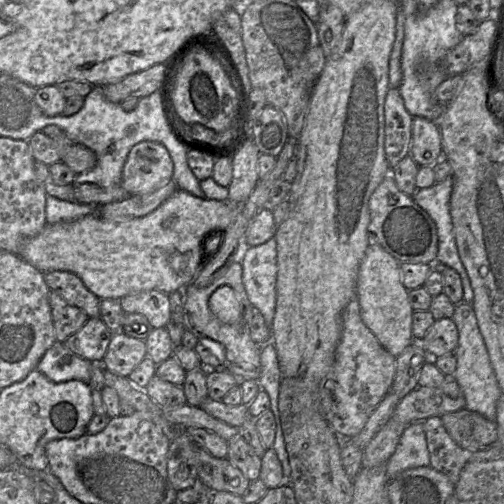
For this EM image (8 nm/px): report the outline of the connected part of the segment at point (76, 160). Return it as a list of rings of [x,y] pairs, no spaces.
[[[48,125],[41,131],[60,146],[60,161],[66,164],[76,174],[95,166],[95,153],[86,146],[70,140],[56,125]]]

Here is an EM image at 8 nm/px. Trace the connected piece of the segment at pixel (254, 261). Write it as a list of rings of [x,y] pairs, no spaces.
[[[272,238],[267,242],[253,247],[245,247],[241,253],[242,281],[251,304],[263,315],[266,324],[271,328],[276,311],[277,282],[277,244]]]

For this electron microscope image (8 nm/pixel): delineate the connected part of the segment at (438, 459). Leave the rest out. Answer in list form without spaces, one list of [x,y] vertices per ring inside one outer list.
[[[440,416],[423,421],[430,466],[446,475],[455,485],[463,467],[472,461],[492,461],[503,455],[501,446],[488,450],[470,451],[460,447],[448,434]]]

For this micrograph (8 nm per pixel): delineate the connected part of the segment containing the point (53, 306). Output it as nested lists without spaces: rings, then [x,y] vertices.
[[[50,291],[49,304],[56,341],[65,341],[80,330],[89,319],[83,310],[70,305],[54,291]]]

